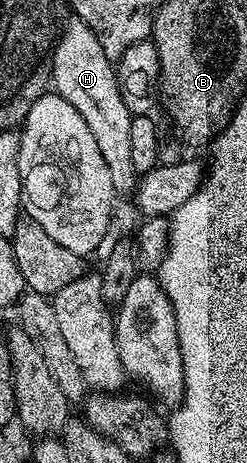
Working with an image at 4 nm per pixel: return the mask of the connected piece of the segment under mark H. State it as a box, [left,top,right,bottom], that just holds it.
[50,20,140,195]

